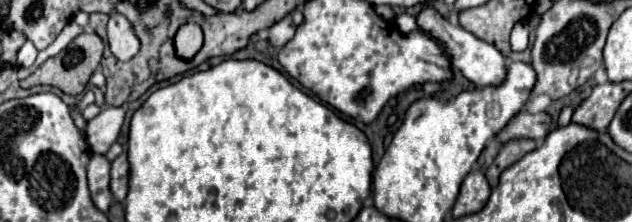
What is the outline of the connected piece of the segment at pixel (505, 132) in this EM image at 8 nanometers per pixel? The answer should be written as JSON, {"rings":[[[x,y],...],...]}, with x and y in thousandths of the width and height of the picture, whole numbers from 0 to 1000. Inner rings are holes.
{"rings":[[[823,500],[788,608],[788,626],[794,644],[807,635],[807,626],[845,626],[845,635],[858,635],[867,599],[870,599],[870,563],[873,563],[873,527],[867,509],[835,509],[835,500]],[[861,554],[864,554],[864,590],[861,590]]]}

